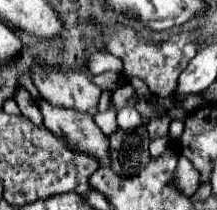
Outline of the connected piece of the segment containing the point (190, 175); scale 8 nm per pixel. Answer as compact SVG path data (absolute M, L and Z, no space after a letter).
M180 154L180 162L178 162L178 172L176 172L176 184L180 186L180 190L184 190L186 194L194 194L200 188L200 172L192 166L192 162Z

